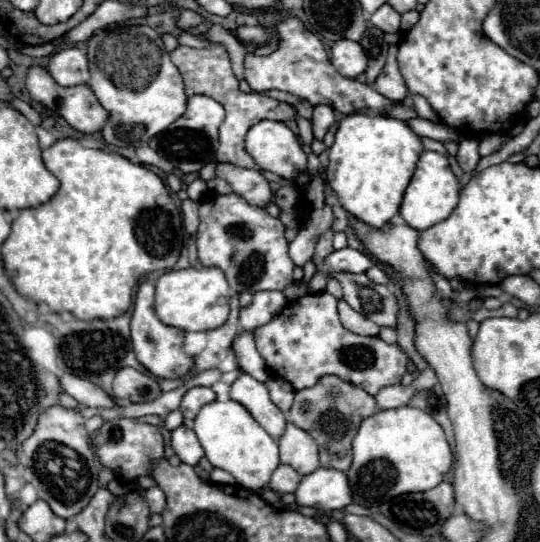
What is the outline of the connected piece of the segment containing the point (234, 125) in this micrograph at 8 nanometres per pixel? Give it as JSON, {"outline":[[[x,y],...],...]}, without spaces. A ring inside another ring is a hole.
{"outline":[[[212,43],[206,49],[194,49],[194,47],[184,47],[180,45],[176,51],[170,53],[172,63],[178,67],[182,79],[184,79],[184,89],[186,95],[208,95],[212,99],[216,99],[224,109],[226,109],[226,119],[220,125],[220,147],[216,151],[216,159],[218,161],[228,161],[240,167],[256,167],[252,157],[248,157],[246,149],[244,149],[244,135],[246,131],[256,125],[262,119],[272,119],[272,121],[288,121],[294,117],[294,111],[288,103],[280,103],[276,99],[270,99],[262,93],[242,93],[238,87],[238,81],[232,73],[230,67],[230,59],[228,53],[224,49],[224,45],[220,43]]]}

